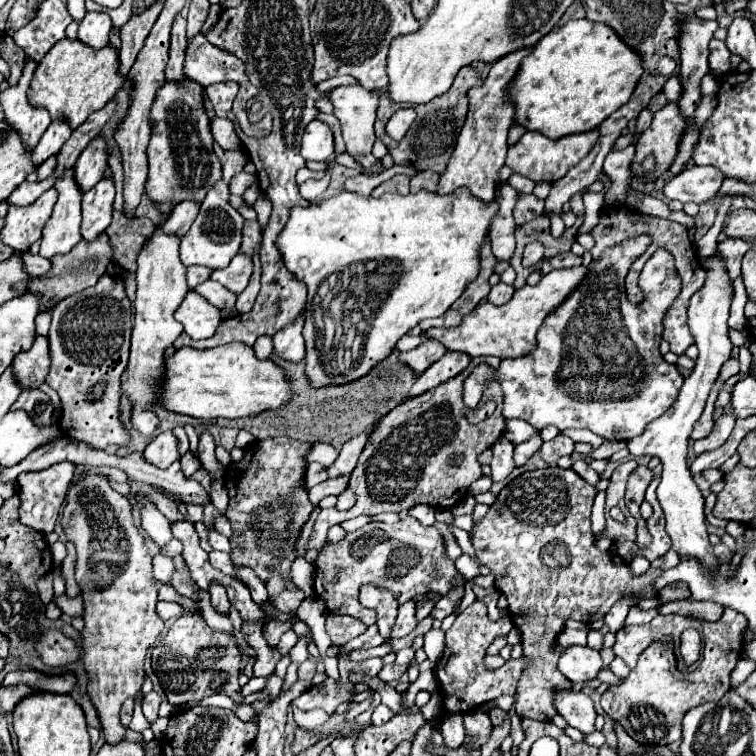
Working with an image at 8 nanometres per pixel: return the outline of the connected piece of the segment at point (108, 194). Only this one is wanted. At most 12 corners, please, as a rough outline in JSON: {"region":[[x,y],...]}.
{"region":[[114,181],[82,197],[82,239],[98,239],[112,221]]}

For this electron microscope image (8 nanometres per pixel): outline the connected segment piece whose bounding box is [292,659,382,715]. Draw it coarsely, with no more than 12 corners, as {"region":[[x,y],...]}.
{"region":[[340,659],[340,683],[324,683],[296,697],[292,705],[310,711],[332,715],[354,697],[350,671],[378,675],[382,661],[356,663]]}

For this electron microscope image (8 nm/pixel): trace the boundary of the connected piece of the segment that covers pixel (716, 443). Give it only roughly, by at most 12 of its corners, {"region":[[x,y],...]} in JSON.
{"region":[[732,413],[716,421],[706,439],[692,445],[694,455],[714,451],[728,439],[734,429]]}

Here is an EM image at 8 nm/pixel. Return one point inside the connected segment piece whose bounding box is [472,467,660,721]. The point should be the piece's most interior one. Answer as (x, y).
(536, 539)

